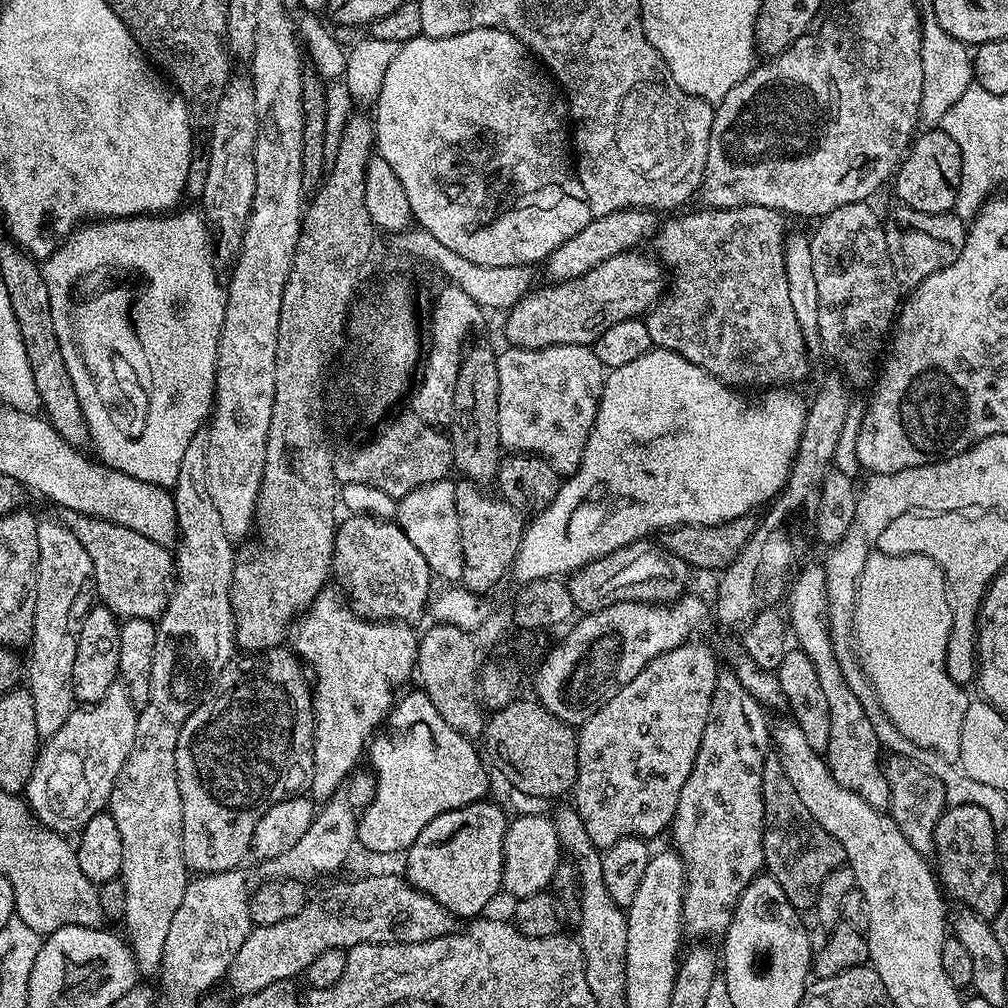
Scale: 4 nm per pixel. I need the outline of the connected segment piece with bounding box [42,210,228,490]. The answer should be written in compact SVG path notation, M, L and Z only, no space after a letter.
M180 211L150 216L121 216L85 223L64 241L63 250L54 253L42 264L46 290L50 290L53 305L65 300L69 284L72 284L76 276L80 276L81 272L88 272L89 268L96 268L97 265L115 264L139 268L148 276L149 293L146 294L144 307L140 310L140 335L148 349L148 356L152 359L157 388L152 399L151 425L134 441L125 439L125 435L118 434L111 428L94 441L94 448L96 447L97 452L95 455L113 472L121 472L169 490L176 487L178 466L182 466L182 457L186 454L186 446L190 446L190 438L194 438L194 434L205 427L212 410L216 394L218 342L228 301L225 285L222 278L220 282L220 276L216 273L218 260L214 255L214 236L208 221L199 211Z

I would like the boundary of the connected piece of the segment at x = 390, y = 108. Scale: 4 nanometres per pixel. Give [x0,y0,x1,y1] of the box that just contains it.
[374,28,592,267]

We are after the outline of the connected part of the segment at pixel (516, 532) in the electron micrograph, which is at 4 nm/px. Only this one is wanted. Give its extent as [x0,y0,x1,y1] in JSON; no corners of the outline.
[456,479,526,594]

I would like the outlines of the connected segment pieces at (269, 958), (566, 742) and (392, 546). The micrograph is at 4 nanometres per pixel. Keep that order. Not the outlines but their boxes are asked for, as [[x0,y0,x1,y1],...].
[[226,875,458,997],[482,698,578,800],[334,514,434,622]]

